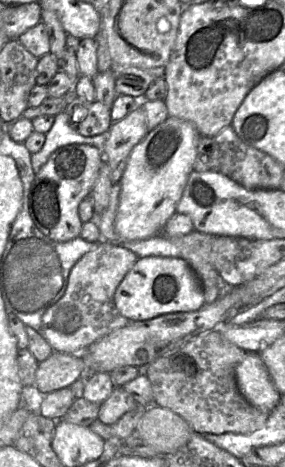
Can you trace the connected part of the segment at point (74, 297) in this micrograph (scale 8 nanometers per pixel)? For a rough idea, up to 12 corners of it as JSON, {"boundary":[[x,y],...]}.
{"boundary":[[107,241],[81,257],[42,317],[53,351],[80,354],[134,322],[114,295],[137,260]]}

